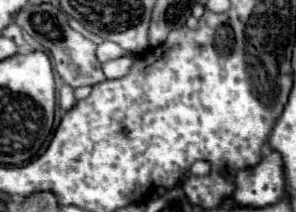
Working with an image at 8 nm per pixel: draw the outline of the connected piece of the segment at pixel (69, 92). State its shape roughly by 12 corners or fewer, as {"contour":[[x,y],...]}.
{"contour":[[62,85],[60,107],[62,111],[78,105],[74,87]]}

